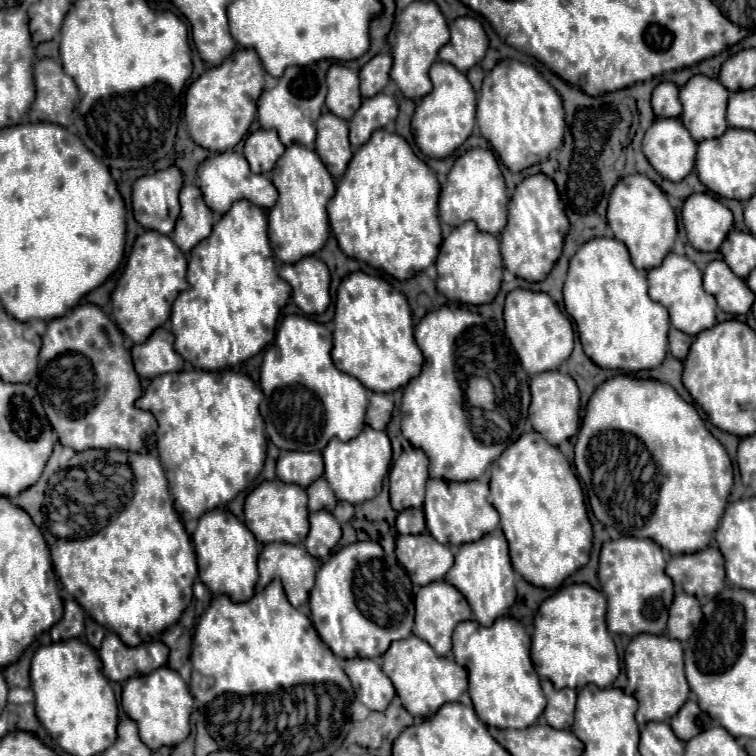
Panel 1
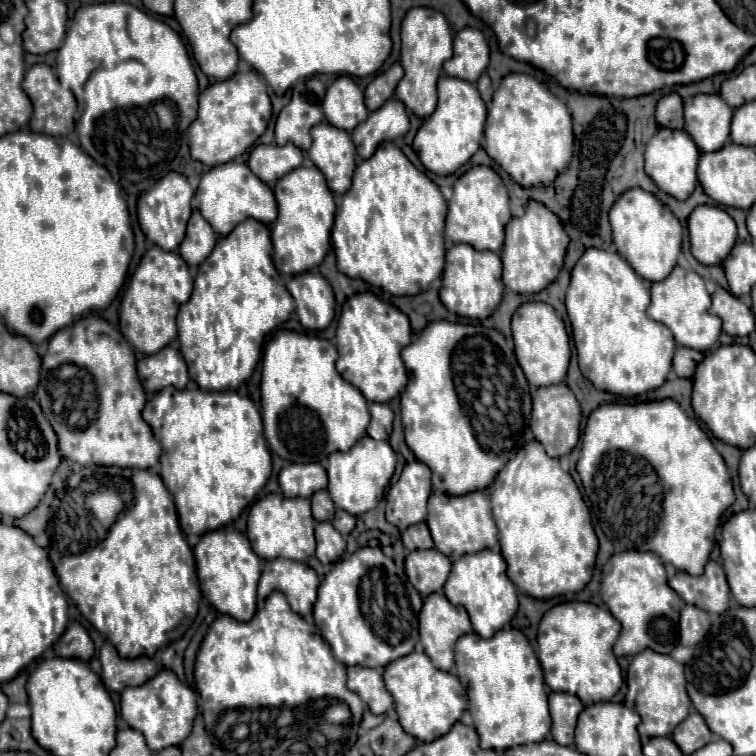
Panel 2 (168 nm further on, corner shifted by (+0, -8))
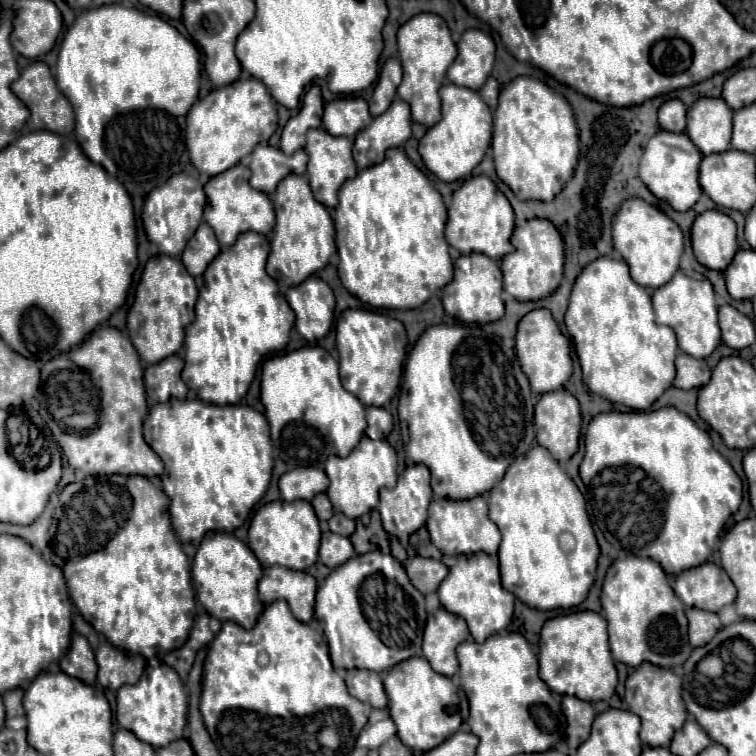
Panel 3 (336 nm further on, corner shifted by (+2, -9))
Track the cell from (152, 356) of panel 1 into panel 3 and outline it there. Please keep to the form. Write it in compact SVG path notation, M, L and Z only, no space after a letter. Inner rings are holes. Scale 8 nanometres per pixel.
M168 356L158 364L150 364L144 370L146 396L150 404L166 402L168 398L186 398L186 384L180 378L184 360L180 356Z

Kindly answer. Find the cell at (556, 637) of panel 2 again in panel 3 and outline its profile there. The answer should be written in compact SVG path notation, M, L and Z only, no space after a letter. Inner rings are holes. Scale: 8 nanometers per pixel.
M590 610L570 612L546 620L540 632L540 676L554 694L578 696L586 702L610 700L618 684L614 660L610 656L606 620Z

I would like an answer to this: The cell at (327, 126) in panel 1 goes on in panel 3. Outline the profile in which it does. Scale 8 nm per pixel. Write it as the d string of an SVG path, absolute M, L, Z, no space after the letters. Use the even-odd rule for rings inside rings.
M316 128L308 132L308 142L306 142L306 154L308 154L308 182L314 190L314 196L318 202L324 206L332 208L338 204L338 190L344 184L344 180L352 178L356 174L356 164L352 158L352 140L346 136L330 136L324 128Z

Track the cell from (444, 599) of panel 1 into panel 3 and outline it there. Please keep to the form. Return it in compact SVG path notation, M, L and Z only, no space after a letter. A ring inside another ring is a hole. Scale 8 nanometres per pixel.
M438 608L430 612L426 620L424 640L422 640L424 658L438 674L454 676L458 672L458 660L454 650L460 642L468 638L470 630L466 622L460 616L454 616L452 612Z

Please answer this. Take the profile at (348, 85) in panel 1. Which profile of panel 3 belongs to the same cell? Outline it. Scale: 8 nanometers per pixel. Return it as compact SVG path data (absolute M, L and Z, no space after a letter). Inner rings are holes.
M338 96L324 106L322 124L332 136L354 138L362 128L366 128L366 124L370 124L370 120L372 116L364 98Z

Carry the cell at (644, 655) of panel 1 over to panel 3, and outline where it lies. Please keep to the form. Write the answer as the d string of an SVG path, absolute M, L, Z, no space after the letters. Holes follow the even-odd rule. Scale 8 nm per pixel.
M640 664L632 670L625 682L624 703L629 710L640 716L640 738L650 746L668 746L674 732L682 728L688 712L682 700L682 680L668 668L654 668L654 664Z

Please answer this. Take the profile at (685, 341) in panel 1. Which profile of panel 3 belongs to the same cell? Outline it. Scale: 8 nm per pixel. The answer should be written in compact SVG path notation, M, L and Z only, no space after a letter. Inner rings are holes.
M678 354L676 378L674 378L676 388L684 388L684 390L700 388L708 380L710 380L710 366L706 364L706 360L698 360L688 354Z

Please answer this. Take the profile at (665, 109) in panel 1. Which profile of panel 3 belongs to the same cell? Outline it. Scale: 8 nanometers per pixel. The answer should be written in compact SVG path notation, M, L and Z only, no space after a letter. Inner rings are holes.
M668 100L658 108L658 124L670 132L684 132L686 128L686 106L680 100Z

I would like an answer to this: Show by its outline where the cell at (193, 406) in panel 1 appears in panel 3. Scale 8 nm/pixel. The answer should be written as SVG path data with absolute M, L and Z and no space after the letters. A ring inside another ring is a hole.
M178 400L156 404L144 420L144 440L164 462L162 488L170 498L172 526L180 542L200 544L206 532L222 530L232 532L240 528L250 510L264 496L272 478L272 444L270 428L262 412L243 404L206 404L202 400Z

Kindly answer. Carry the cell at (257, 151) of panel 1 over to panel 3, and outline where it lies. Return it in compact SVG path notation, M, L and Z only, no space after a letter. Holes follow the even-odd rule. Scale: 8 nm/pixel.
M258 144L258 148L254 148L252 152L250 184L260 192L274 194L278 180L282 180L288 174L304 174L306 162L308 162L308 156L304 150L298 150L292 156L286 156L280 148Z

